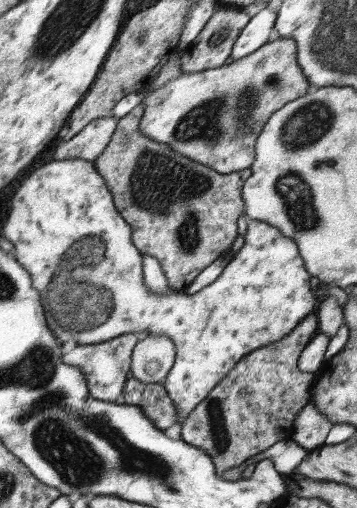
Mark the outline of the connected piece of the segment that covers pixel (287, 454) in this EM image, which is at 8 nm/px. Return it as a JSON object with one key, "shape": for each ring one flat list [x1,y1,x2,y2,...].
{"shape":[[288,438,280,440,266,449,261,453,261,457,272,459,276,471,287,475,296,470,310,452,311,450,300,447,293,439]]}

